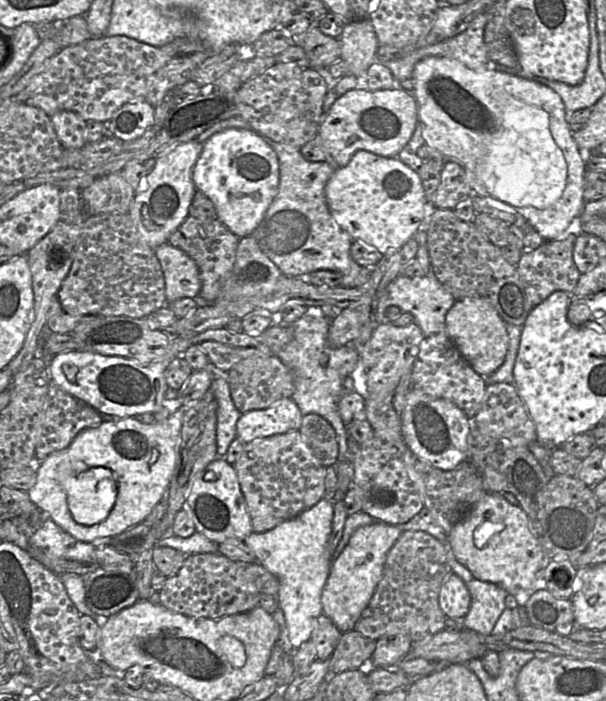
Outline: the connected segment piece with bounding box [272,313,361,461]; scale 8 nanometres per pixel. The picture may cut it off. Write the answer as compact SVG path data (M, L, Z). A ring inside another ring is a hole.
M324 313L320 317L304 314L293 323L281 322L272 325L290 325L294 331L294 338L277 357L290 370L293 376L294 393L292 399L299 407L302 415L315 413L327 420L333 427L338 443L338 461L348 460L348 433L343 423L338 404L344 391L344 380L352 374L359 365L360 347L347 344L334 348L328 342L328 331L332 319Z

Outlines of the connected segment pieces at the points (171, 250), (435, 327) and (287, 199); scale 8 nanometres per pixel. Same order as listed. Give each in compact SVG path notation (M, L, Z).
M168 242L158 246L155 254L164 274L167 303L182 298L197 299L201 290L201 279L195 261Z
M433 273L425 277L407 277L398 275L386 287L376 304L376 323L385 321L385 310L389 306L397 306L402 312L413 315L414 321L421 328L424 337L446 332L445 318L456 299L438 281Z
M269 141L269 143L279 160L278 192L260 224L248 236L252 236L260 250L286 276L298 277L317 270L330 270L341 274L341 287L355 288L367 284L372 268L360 266L353 260L350 254L353 239L335 221L326 201L325 187L336 167L330 161L307 161L302 156L300 148L273 141Z

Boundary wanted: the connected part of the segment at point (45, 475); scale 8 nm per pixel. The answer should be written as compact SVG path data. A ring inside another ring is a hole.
M181 407L167 419L154 424L143 424L126 417L82 431L69 447L52 453L41 463L36 483L28 491L30 500L60 528L82 542L112 538L141 524L169 488L176 466L183 416L184 407Z

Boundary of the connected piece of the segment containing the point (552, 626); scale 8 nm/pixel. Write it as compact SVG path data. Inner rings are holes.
M548 590L533 593L525 605L531 626L568 636L577 628L571 599L555 598Z

